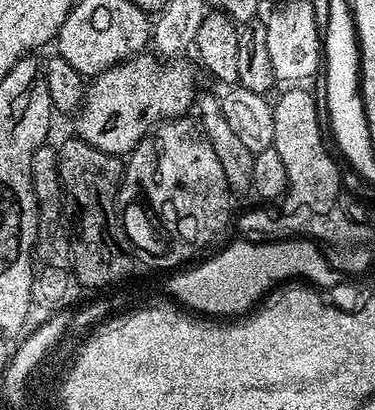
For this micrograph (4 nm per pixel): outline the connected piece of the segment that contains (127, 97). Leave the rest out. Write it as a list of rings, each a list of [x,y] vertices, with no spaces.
[[[143,52],[99,72],[86,88],[88,124],[80,124],[75,135],[98,150],[120,156],[131,153],[161,124],[181,119],[198,98],[196,74],[186,58],[165,62],[155,53]]]

